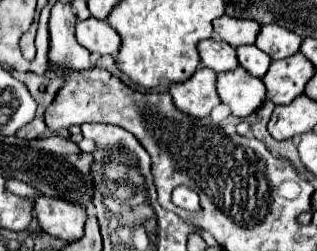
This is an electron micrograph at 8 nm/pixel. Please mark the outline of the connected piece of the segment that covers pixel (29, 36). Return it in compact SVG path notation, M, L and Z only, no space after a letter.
M34 20L34 24L30 26L30 30L24 32L22 38L20 38L20 48L24 50L24 58L26 58L26 60L32 60L32 40L34 40L34 36L36 36L36 28L38 28L38 22Z

